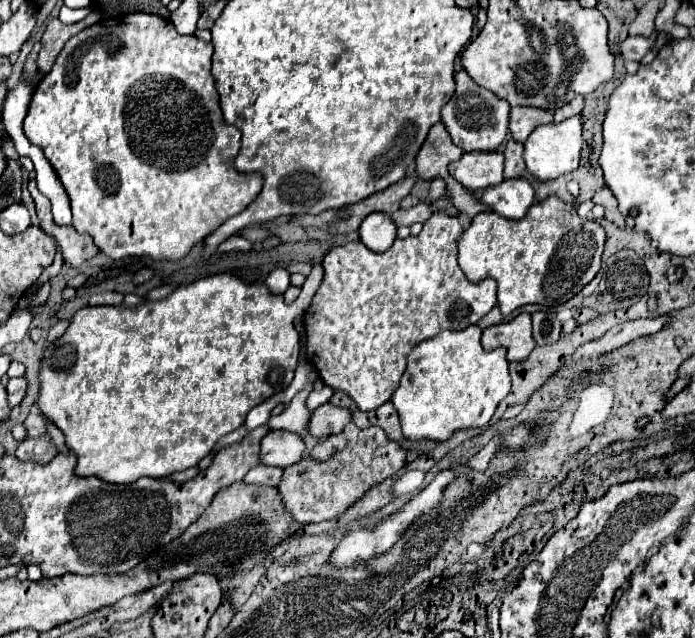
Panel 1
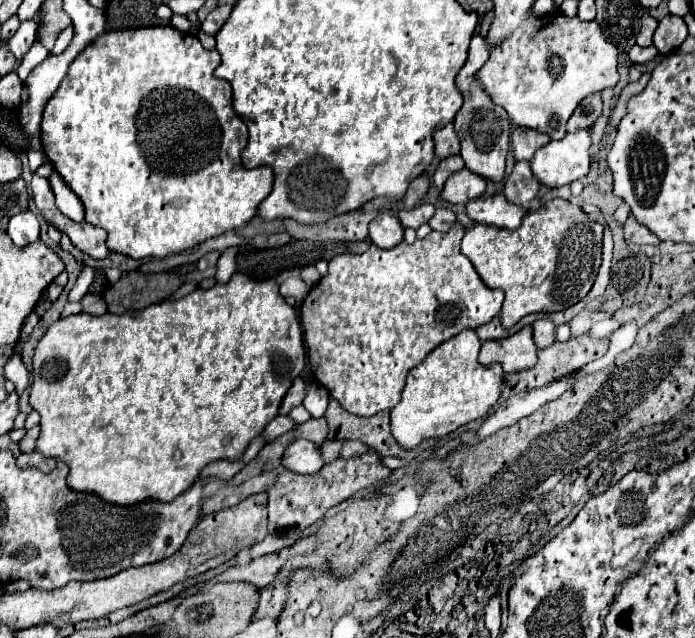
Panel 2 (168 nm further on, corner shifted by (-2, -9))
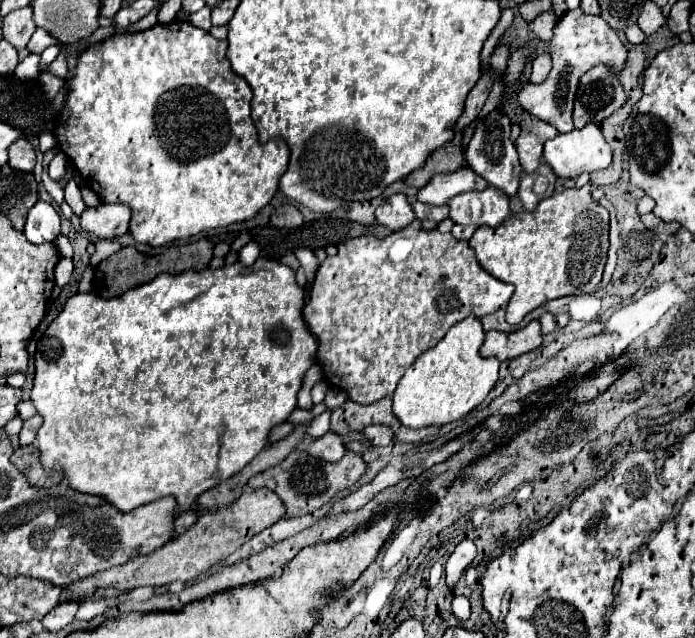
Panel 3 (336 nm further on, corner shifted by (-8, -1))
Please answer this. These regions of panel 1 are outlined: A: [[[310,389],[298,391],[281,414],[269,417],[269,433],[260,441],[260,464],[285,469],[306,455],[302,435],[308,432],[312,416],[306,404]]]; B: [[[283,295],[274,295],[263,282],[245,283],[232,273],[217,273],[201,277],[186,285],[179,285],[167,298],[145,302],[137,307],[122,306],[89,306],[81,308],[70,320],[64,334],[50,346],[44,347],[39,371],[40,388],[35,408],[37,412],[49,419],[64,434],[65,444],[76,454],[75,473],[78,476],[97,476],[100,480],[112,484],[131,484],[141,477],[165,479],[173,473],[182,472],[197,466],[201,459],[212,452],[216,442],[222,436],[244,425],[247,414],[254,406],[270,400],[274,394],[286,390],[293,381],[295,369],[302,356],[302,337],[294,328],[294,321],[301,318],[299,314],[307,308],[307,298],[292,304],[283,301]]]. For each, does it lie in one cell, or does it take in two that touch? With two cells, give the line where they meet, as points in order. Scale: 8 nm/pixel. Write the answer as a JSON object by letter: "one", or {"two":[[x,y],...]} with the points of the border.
{"A":{"two":[[270,430],[285,429],[301,436]]},"B":"one"}

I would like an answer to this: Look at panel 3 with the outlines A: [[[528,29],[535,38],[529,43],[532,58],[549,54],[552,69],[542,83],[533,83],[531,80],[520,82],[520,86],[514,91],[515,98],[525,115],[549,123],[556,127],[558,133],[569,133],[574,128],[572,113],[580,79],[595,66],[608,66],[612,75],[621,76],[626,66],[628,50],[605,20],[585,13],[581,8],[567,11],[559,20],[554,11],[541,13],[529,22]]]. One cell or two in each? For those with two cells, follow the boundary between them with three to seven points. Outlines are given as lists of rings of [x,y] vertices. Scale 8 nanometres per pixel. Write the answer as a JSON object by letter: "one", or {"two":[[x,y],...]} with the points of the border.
{"A":{"two":[[558,20],[552,27],[549,39],[546,41],[535,39]]}}

